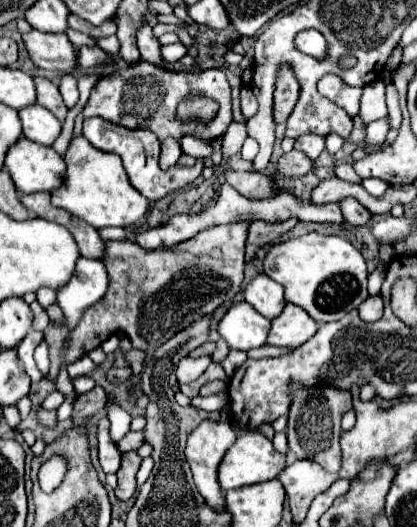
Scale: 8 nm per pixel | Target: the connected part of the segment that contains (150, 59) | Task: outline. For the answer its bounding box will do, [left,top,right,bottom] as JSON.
[137,23,169,69]

